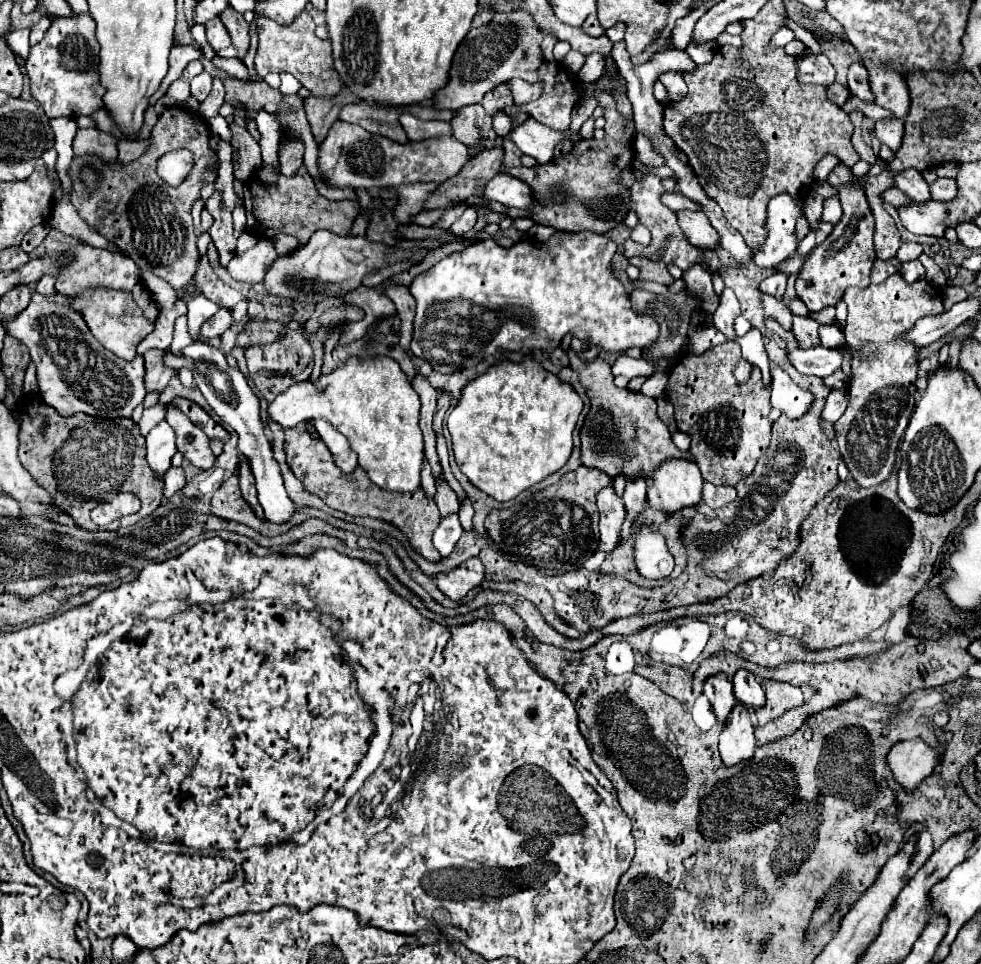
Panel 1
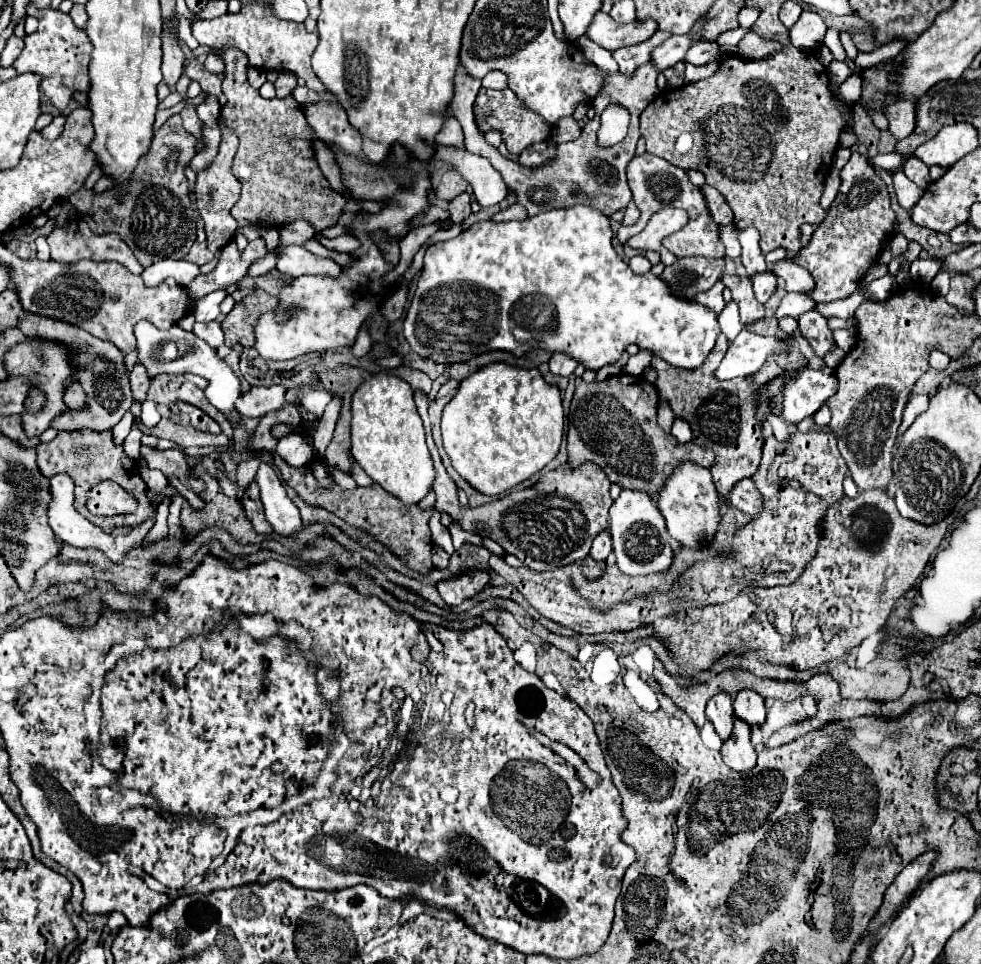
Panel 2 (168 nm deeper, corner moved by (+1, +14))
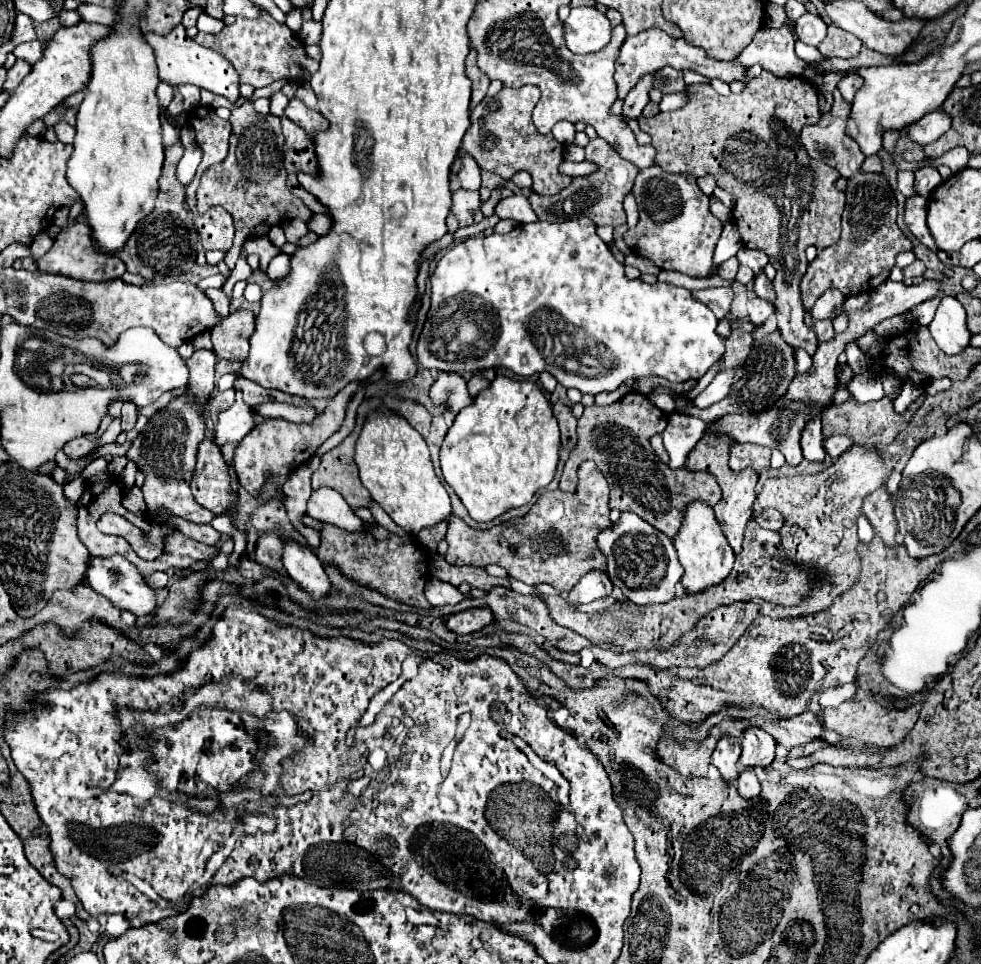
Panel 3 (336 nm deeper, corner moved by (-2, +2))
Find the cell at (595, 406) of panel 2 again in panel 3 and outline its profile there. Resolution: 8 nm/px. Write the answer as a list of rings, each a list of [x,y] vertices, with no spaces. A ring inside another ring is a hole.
[[[629,392],[621,400],[605,408],[595,404],[585,408],[583,416],[577,422],[579,442],[565,462],[559,488],[563,492],[575,492],[579,464],[585,460],[593,460],[609,482],[609,508],[619,512],[635,512],[673,540],[681,526],[681,514],[685,512],[685,506],[701,500],[707,502],[707,506],[715,508],[715,504],[721,500],[721,488],[711,474],[687,472],[685,468],[673,472],[665,462],[655,456],[649,438],[661,434],[665,426],[665,412],[651,406],[647,396],[639,392]]]

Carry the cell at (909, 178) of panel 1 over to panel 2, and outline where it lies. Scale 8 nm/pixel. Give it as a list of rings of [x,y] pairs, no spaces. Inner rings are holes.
[[[908,158],[906,164],[904,164],[904,174],[914,184],[918,184],[922,190],[926,190],[926,186],[930,184],[930,180],[928,180],[928,166],[920,158]]]

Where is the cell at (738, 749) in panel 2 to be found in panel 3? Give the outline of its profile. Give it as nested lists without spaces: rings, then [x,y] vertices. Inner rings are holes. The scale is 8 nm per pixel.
[[[745,768],[745,772],[741,772],[741,776],[737,778],[737,792],[743,800],[753,800],[761,794],[761,784],[755,776],[755,770]]]

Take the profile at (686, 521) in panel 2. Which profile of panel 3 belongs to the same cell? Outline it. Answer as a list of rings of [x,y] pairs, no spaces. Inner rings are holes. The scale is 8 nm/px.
[[[693,502],[683,516],[683,524],[679,528],[679,534],[675,538],[675,550],[679,554],[679,562],[685,570],[681,584],[685,588],[685,592],[701,592],[707,590],[709,586],[717,586],[721,584],[729,572],[733,570],[733,560],[735,554],[725,538],[725,534],[721,532],[721,526],[715,520],[713,508],[709,508],[705,502]]]

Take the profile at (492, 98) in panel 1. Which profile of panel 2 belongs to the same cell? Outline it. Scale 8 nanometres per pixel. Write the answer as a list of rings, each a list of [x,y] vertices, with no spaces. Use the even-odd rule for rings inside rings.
[[[480,88],[480,94],[474,102],[474,114],[476,114],[476,122],[482,132],[488,132],[492,128],[502,132],[502,140],[506,142],[506,146],[512,154],[520,154],[526,146],[546,140],[552,130],[552,126],[548,122],[544,122],[542,118],[538,118],[538,114],[532,114],[530,110],[526,110],[524,104],[514,96],[514,92],[510,88],[506,88],[506,90]]]

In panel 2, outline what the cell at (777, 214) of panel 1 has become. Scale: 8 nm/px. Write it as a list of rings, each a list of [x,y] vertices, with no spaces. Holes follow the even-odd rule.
[[[778,260],[770,266],[770,270],[780,278],[784,280],[786,284],[786,290],[788,292],[808,292],[814,288],[814,280],[812,276],[802,268],[802,266],[796,266],[788,260]]]

